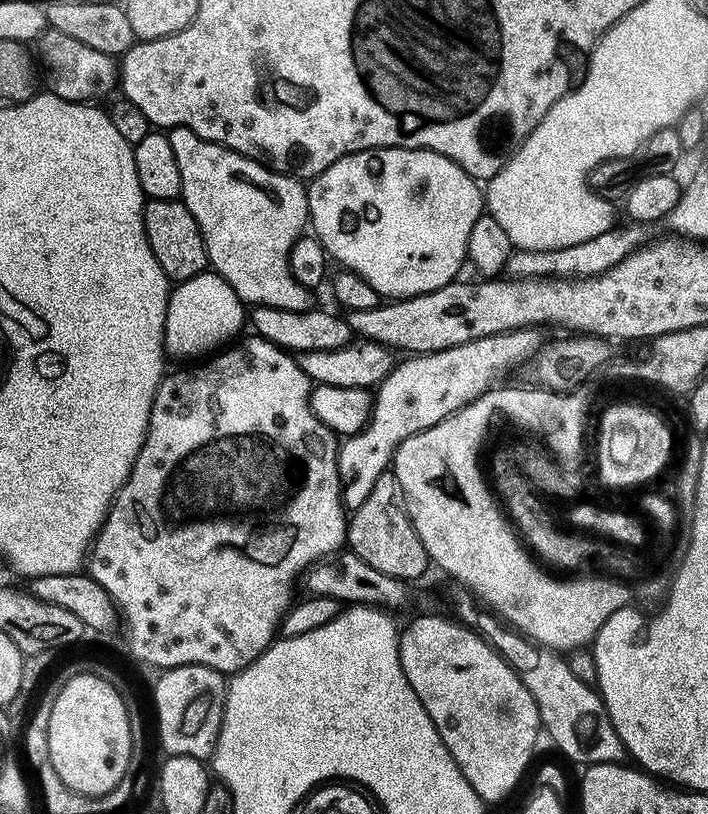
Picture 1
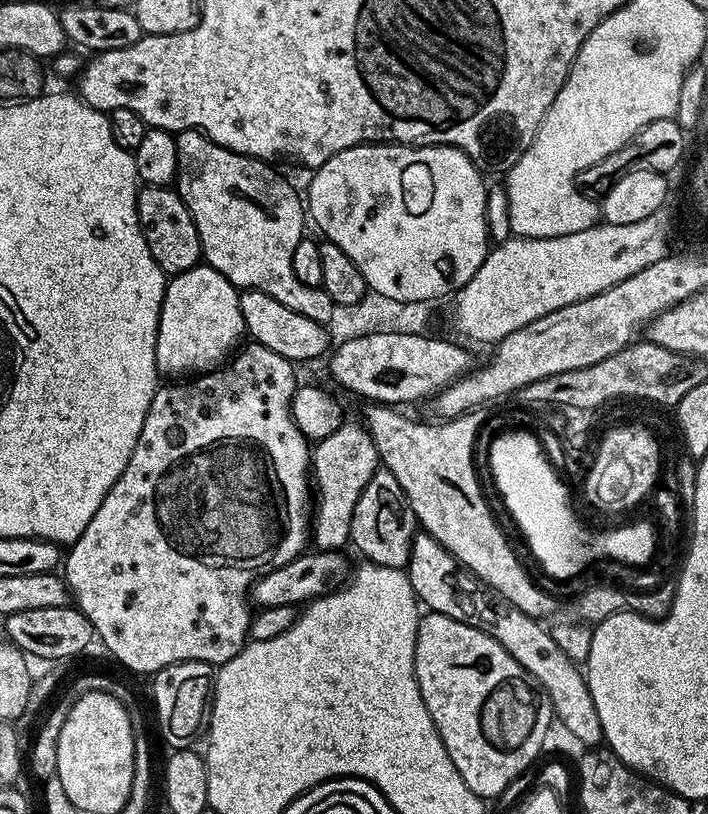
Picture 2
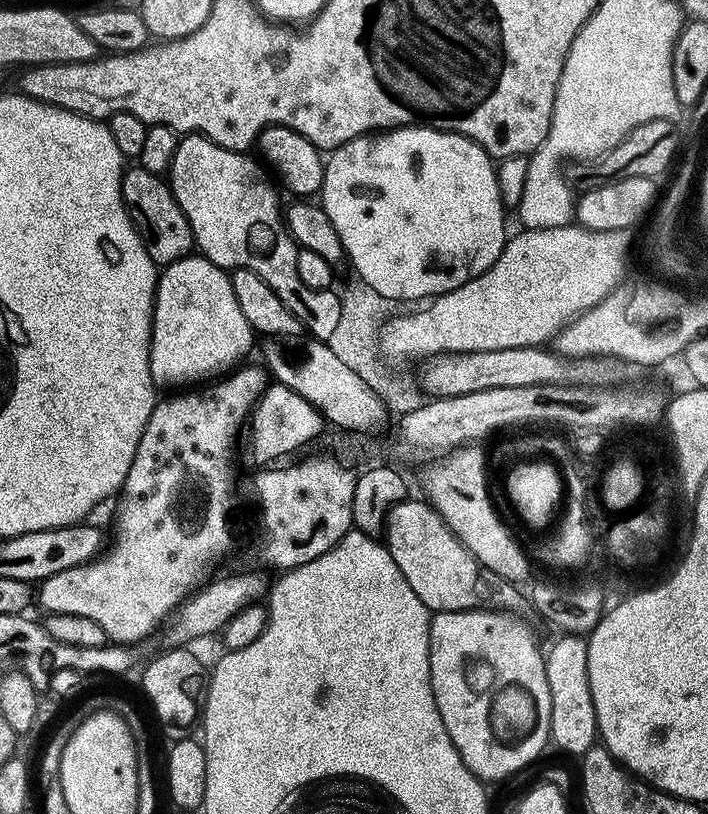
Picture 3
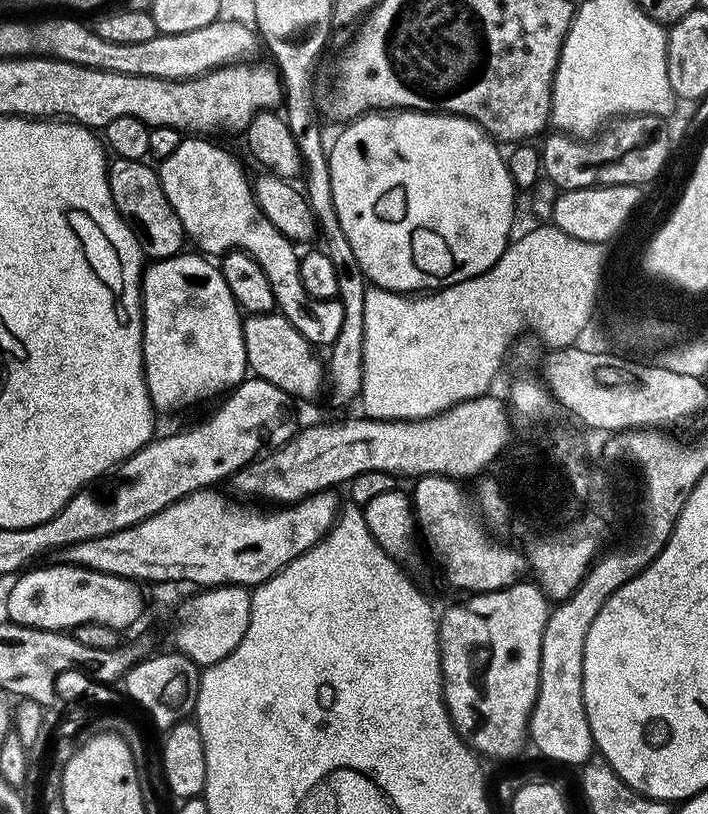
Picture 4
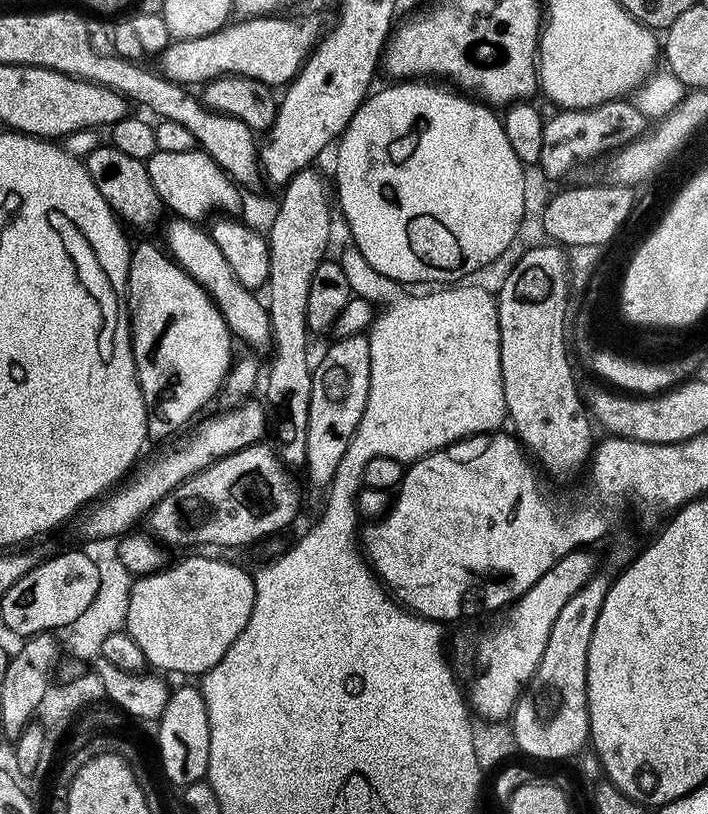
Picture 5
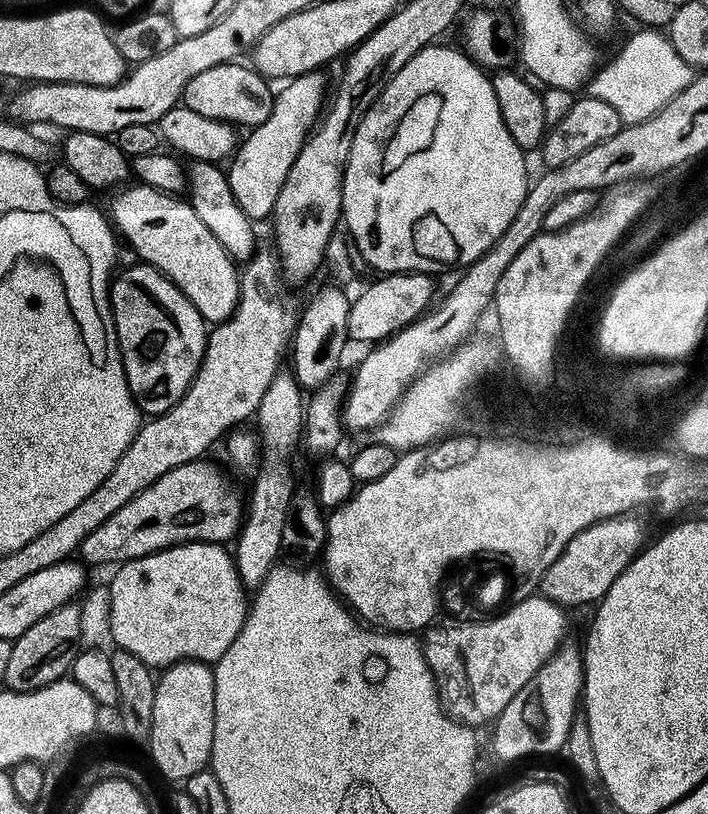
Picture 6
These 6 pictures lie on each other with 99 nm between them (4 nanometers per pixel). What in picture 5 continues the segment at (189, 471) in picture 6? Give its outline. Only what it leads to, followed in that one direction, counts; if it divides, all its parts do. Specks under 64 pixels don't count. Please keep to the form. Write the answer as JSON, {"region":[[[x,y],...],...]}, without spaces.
{"region":[[[261,442],[259,444],[251,444],[246,446],[242,450],[238,450],[234,454],[224,456],[221,460],[216,460],[210,466],[206,466],[206,470],[202,470],[198,474],[191,476],[186,482],[182,482],[175,488],[170,494],[166,494],[160,499],[156,505],[152,508],[151,512],[146,517],[146,524],[149,524],[151,535],[155,539],[159,540],[161,544],[165,546],[171,546],[173,544],[176,548],[184,548],[187,544],[213,544],[216,548],[244,548],[247,544],[252,544],[255,540],[260,540],[263,536],[272,536],[275,532],[280,532],[296,515],[300,512],[300,486],[302,490],[302,484],[295,480],[292,476],[288,465],[280,461],[279,456],[276,455],[276,449],[271,443]]]}

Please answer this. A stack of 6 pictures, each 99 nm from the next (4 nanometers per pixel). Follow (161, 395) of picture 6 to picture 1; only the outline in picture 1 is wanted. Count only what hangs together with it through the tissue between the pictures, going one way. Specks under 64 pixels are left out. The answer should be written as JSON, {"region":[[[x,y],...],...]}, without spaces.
{"region":[[[205,270],[194,278],[179,281],[169,291],[164,351],[169,357],[203,357],[205,354],[215,353],[221,346],[235,341],[241,335],[240,327],[243,324],[246,324],[244,301],[238,298],[236,291],[222,277],[211,270]]]}

